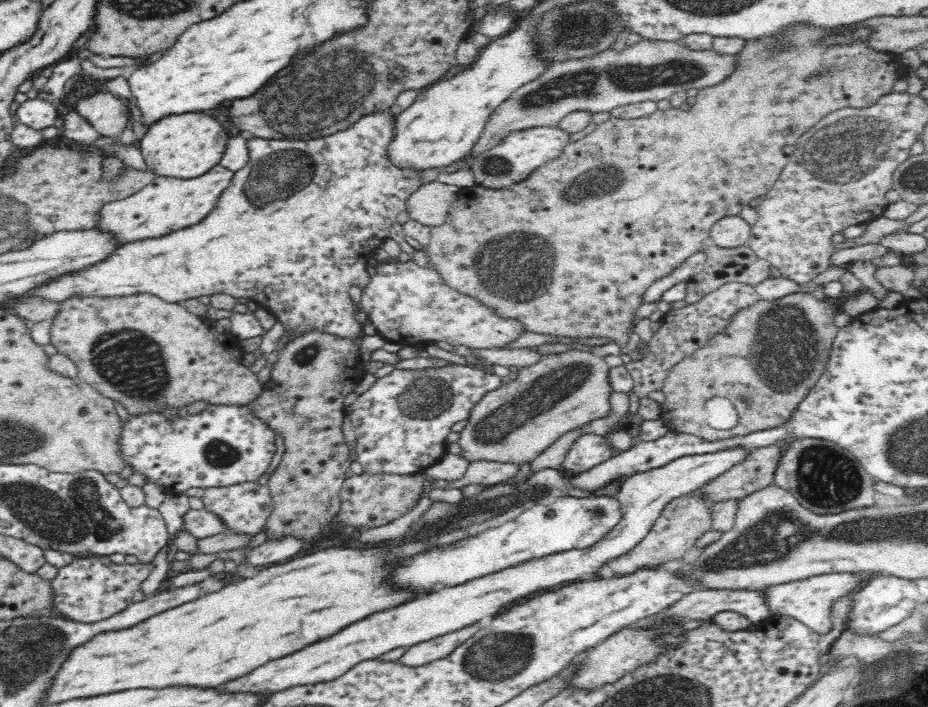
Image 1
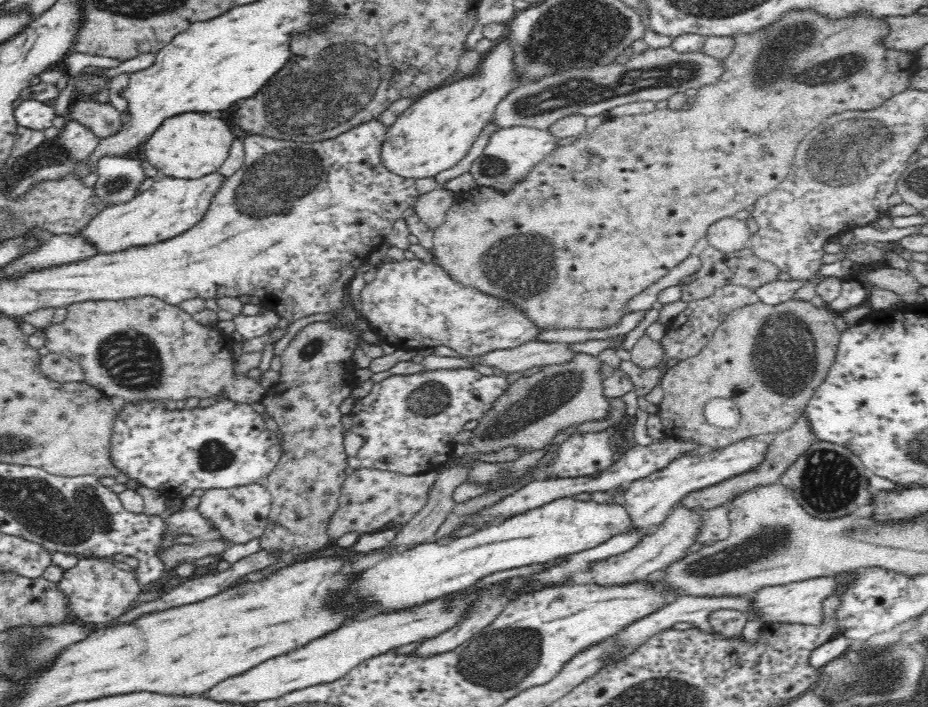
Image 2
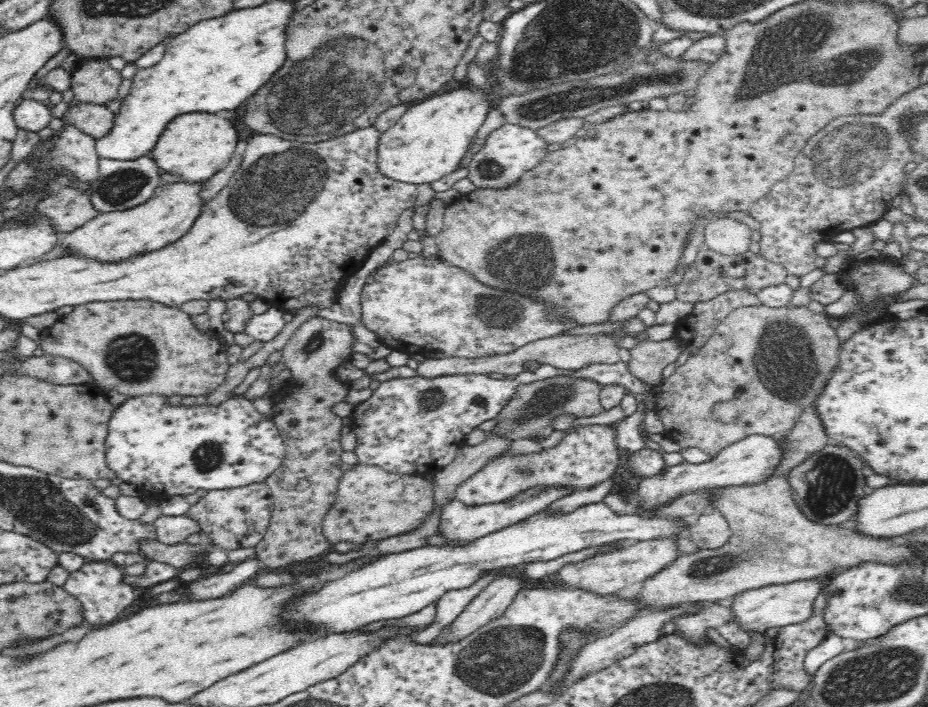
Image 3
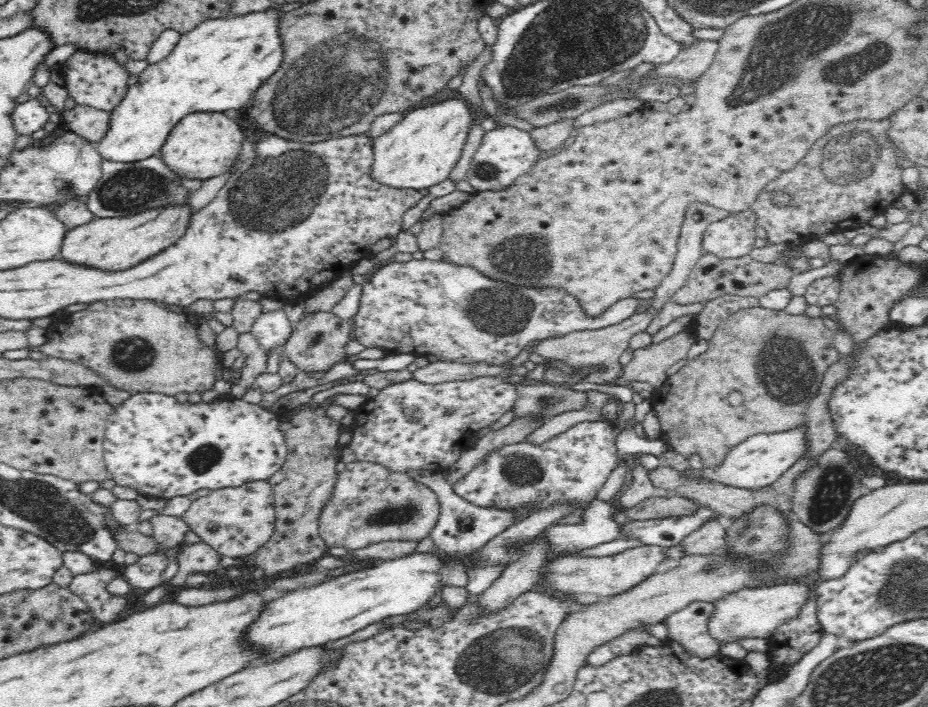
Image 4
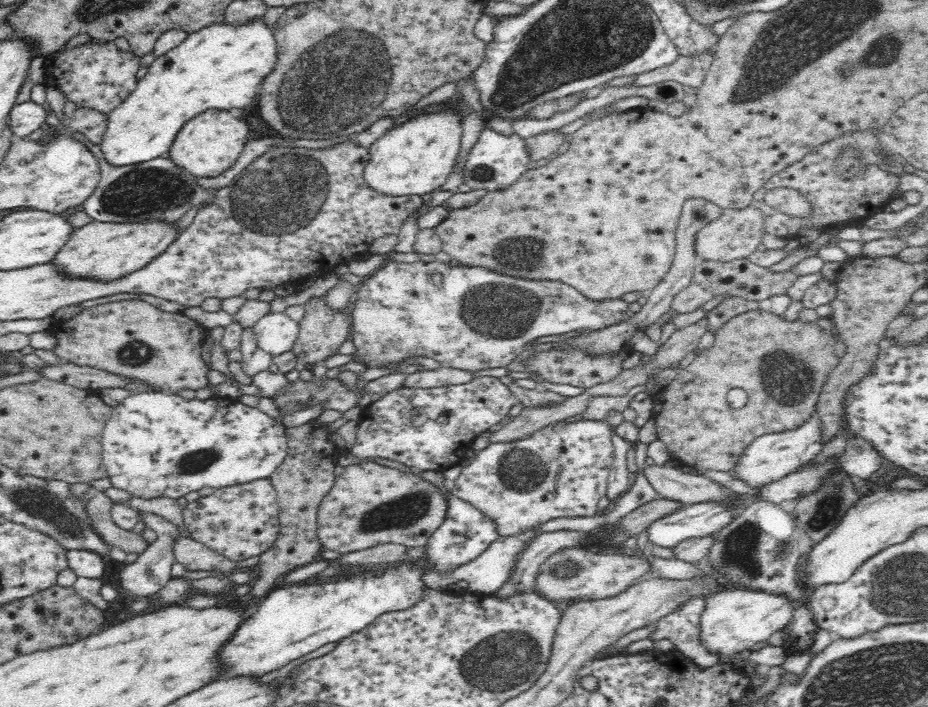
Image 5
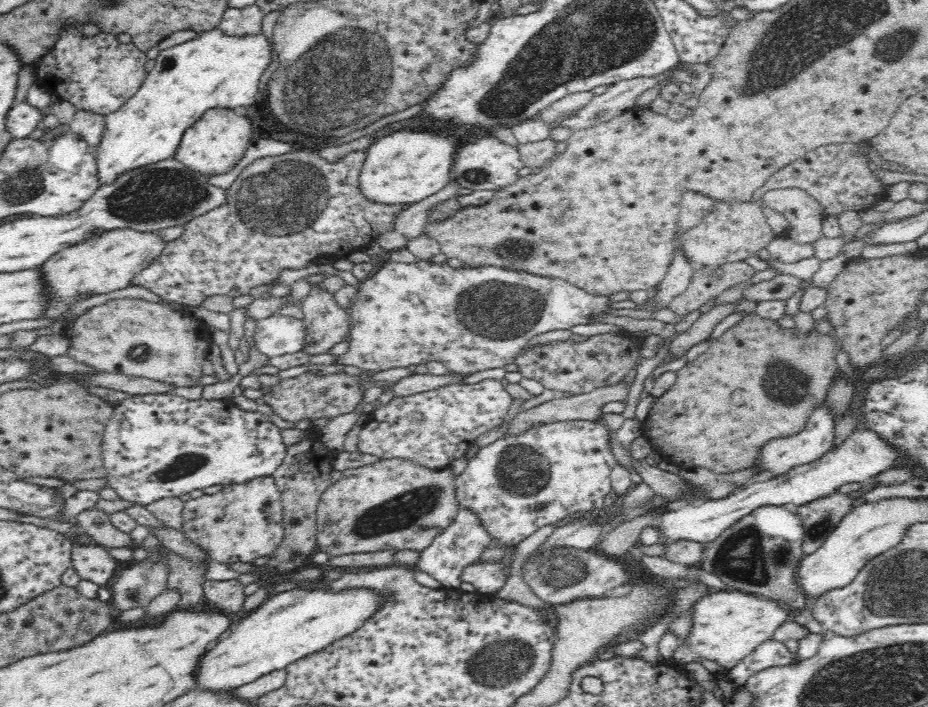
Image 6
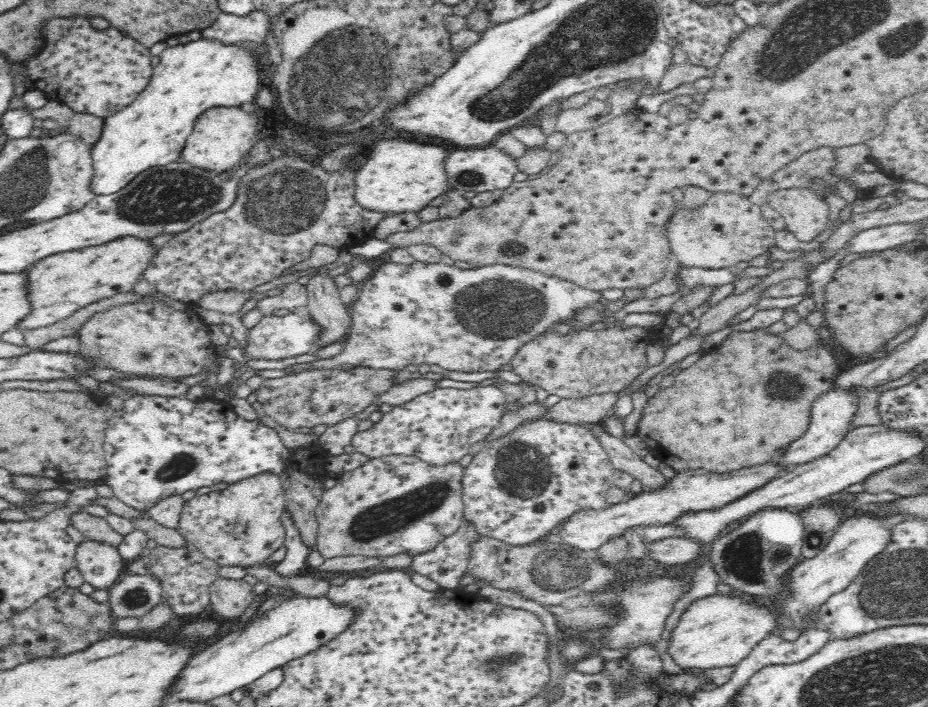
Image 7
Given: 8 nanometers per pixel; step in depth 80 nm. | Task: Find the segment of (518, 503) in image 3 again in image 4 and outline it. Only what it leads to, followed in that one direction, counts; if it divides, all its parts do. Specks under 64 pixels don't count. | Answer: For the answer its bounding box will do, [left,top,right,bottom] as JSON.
[406,470,512,559]

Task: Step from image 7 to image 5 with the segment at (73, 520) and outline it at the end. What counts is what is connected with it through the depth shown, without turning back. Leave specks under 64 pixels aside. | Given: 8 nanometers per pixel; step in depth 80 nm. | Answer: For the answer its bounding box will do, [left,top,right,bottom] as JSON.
[85,490,146,553]

